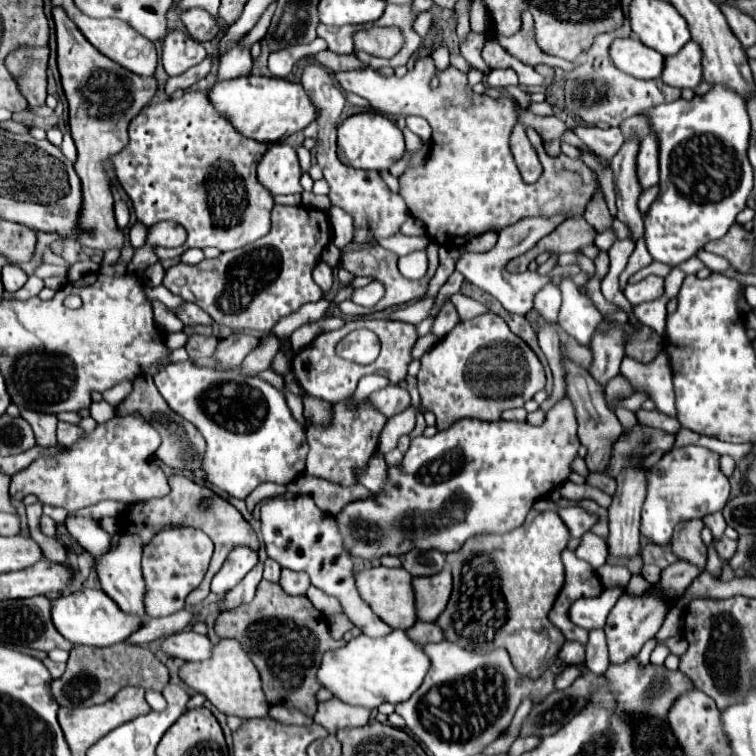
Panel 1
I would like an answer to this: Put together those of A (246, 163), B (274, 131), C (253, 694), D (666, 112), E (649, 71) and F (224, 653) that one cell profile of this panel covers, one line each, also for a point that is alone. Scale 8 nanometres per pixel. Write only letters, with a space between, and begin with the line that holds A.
A
B
C F
D
E

